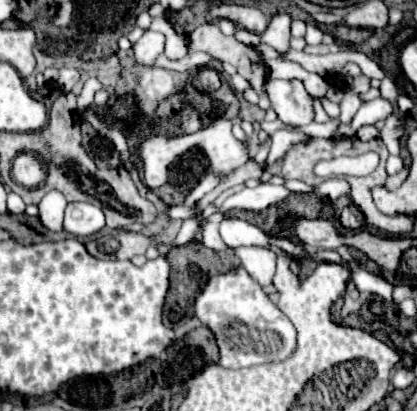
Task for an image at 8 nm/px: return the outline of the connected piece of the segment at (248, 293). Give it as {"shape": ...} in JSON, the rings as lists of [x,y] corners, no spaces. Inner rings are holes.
{"shape":[[[242,266],[234,272],[210,276],[208,284],[200,290],[194,306],[196,318],[206,324],[214,334],[220,348],[220,364],[224,368],[258,366],[266,362],[282,362],[296,348],[296,328],[288,316],[264,294]]]}

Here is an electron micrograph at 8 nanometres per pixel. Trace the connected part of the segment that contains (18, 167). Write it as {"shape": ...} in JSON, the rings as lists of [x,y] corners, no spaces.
{"shape":[[[28,154],[28,162],[14,162],[12,176],[18,184],[22,184],[26,188],[36,188],[46,178],[44,164],[34,154]]]}

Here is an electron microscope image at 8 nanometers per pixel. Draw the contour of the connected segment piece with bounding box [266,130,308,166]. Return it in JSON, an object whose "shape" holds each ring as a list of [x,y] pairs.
{"shape":[[[278,130],[276,134],[272,134],[272,146],[270,146],[270,154],[266,158],[266,163],[271,166],[279,161],[286,150],[296,144],[296,142],[306,142],[306,134],[298,134],[298,132],[290,132],[290,130]]]}

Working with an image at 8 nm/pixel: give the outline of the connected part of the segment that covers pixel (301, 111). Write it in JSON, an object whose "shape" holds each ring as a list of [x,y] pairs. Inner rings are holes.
{"shape":[[[270,80],[268,82],[268,96],[272,102],[272,108],[276,110],[278,118],[286,124],[292,126],[306,126],[314,120],[314,110],[312,110],[312,98],[304,90],[302,80]]]}

